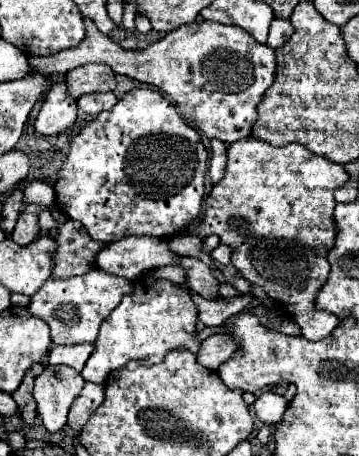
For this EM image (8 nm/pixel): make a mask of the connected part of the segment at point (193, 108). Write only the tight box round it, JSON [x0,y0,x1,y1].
[28,18,276,144]

